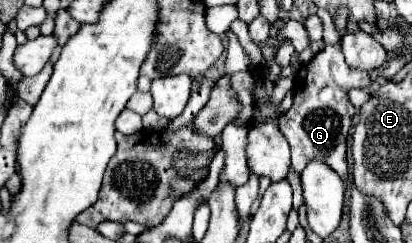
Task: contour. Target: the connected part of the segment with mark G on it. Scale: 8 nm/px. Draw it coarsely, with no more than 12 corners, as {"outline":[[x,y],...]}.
{"outline":[[326,45],[296,75],[280,119],[292,167],[320,159],[348,185],[348,91],[378,73]]}

